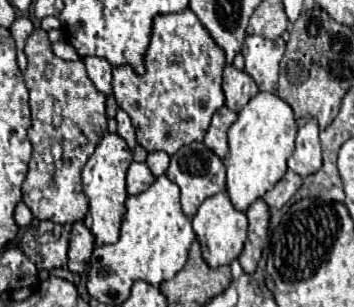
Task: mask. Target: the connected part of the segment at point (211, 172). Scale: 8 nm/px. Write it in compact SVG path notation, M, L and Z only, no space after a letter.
M191 143L181 147L175 155L171 155L171 165L165 173L173 183L179 185L181 189L181 207L185 217L193 219L193 215L197 213L199 205L207 199L213 197L217 193L221 193L225 189L225 165L223 161L211 151L207 149L203 143Z

